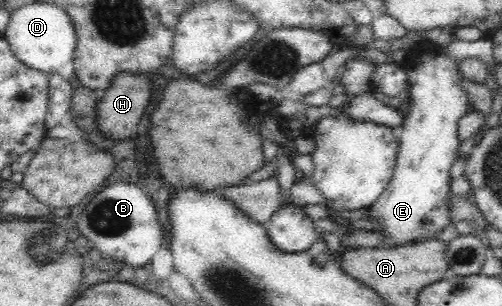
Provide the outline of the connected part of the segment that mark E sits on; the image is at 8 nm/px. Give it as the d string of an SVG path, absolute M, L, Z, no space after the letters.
M422 38L411 49L407 49L398 63L407 73L409 99L406 112L403 112L402 133L397 138L396 168L389 186L375 204L367 208L367 218L377 218L381 232L385 234L385 242L389 244L418 243L438 239L449 219L448 196L450 192L449 172L453 162L458 158L461 140L457 137L458 120L473 110L470 106L469 94L460 85L462 77L458 61L446 55L446 46L435 44L432 40Z

